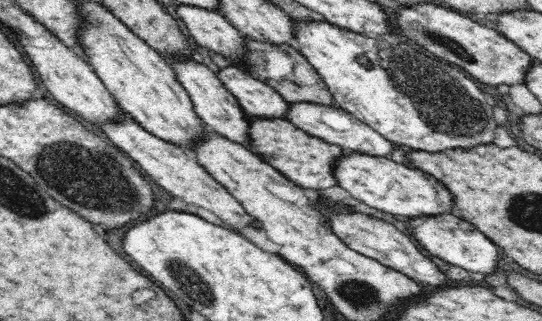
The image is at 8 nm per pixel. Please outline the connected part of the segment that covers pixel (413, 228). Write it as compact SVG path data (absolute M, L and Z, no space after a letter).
M452 213L411 218L407 231L432 256L435 255L435 257L443 259L447 263L462 267L473 273L488 275L491 271L495 271L499 255L503 254L503 251L498 249L495 243L488 237L485 237L477 227Z

